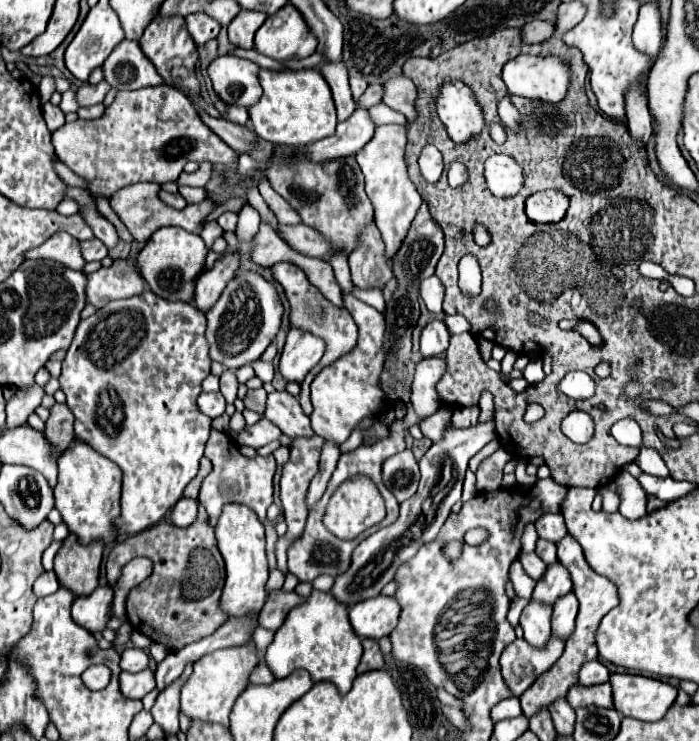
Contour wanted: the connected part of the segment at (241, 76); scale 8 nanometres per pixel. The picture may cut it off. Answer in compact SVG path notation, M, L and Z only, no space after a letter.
M222 55L210 63L208 75L212 79L214 91L226 105L252 107L262 97L258 65L248 59Z

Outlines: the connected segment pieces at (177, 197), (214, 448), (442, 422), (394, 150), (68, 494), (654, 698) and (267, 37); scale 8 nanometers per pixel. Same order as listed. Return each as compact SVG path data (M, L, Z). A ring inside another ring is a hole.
M162 191L162 193L160 193L160 199L162 199L166 205L174 207L174 209L184 209L184 207L188 205L186 199L184 199L180 193L166 193L166 191Z
M211 429L210 437L205 445L204 456L210 457L214 463L214 471L202 481L202 489L198 493L198 503L204 505L208 513L208 523L216 527L216 521L222 513L222 507L228 503L238 503L252 507L258 519L266 521L266 509L273 503L273 477L276 472L276 460L272 455L268 457L244 457L238 447L234 445L226 433Z
M440 409L440 411L436 411L434 415L430 415L428 419L424 419L424 421L420 423L420 429L422 429L424 437L428 437L432 443L442 441L442 439L444 439L444 431L446 431L446 427L448 427L448 423L450 423L450 417L452 417L450 411Z
M380 125L376 129L376 137L360 153L356 153L356 161L366 177L366 193L374 205L374 217L376 217L376 227L382 233L382 239L386 243L386 253L392 257L402 239L406 237L412 219L416 217L416 211L422 205L422 197L416 189L416 185L410 181L408 171L406 171L406 129L402 125Z
M78 437L58 457L58 485L54 489L54 503L70 533L78 535L82 543L90 543L94 539L108 543L116 537L112 531L112 521L120 515L120 485L120 469L116 469L110 459L96 453Z
M614 673L610 675L610 685L616 711L642 721L662 719L676 699L674 685L652 677Z
M290 3L284 5L278 13L270 15L256 31L254 39L254 47L276 61L310 57L316 51L316 45L316 35L300 17L300 11Z

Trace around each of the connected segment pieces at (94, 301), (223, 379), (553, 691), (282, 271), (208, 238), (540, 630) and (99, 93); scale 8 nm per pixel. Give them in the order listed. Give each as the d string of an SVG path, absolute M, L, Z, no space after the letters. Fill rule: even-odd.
M116 259L112 267L102 267L86 277L86 303L96 309L102 309L108 301L126 299L144 291L144 279L130 259Z
M224 371L220 375L220 393L224 395L226 403L234 403L236 399L236 389L238 389L238 381L236 375L232 371Z
M566 535L562 541L556 543L558 547L558 561L568 569L570 577L572 577L572 583L574 583L574 595L576 599L580 601L580 611L578 611L578 617L576 617L576 629L572 633L572 637L566 641L566 649L562 653L562 657L552 665L552 669L548 669L544 675L540 675L534 685L524 691L524 695L520 697L520 703L522 703L522 711L526 717L532 717L536 715L540 709L546 709L552 705L552 701L560 699L560 697L566 697L568 689L572 685L578 685L578 673L580 673L580 667L588 661L594 661L598 659L598 649L596 649L596 629L602 621L602 617L614 609L618 605L618 589L616 585L612 585L610 581L606 581L604 575L598 575L596 571L590 569L590 565L586 563L584 559L584 553L580 549L580 545L570 537Z
M276 263L272 267L272 277L284 287L284 293L286 293L286 299L288 299L288 305L290 305L290 327L296 327L296 329L304 329L312 335L318 335L320 339L324 339L326 343L326 353L324 357L320 359L320 363L306 375L306 379L300 383L302 391L300 391L300 405L304 409L306 415L312 413L312 403L310 403L310 383L312 379L328 365L332 365L336 359L340 359L342 355L350 353L356 343L358 343L358 327L352 319L352 315L346 311L346 309L338 309L334 307L310 281L308 277L304 275L304 271L292 263Z
M216 220L207 222L201 233L200 236L202 237L205 245L208 249L211 249L214 240L223 234L223 229L219 226Z
M530 601L528 609L524 609L524 615L520 617L520 627L524 631L524 639L536 649L546 647L552 637L550 615L552 615L550 605L540 605L538 601Z
M100 81L98 85L82 85L78 87L76 91L76 101L80 107L90 107L90 105L96 105L96 103L102 103L104 95L108 93L110 85L106 81Z

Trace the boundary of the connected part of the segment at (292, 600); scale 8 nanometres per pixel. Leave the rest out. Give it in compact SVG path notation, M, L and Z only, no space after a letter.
M272 589L268 593L268 599L264 603L264 609L262 609L260 617L258 617L258 625L264 627L264 629L276 631L284 623L288 611L292 607L300 605L302 601L304 601L304 597L298 597L294 591L288 593L284 589Z

